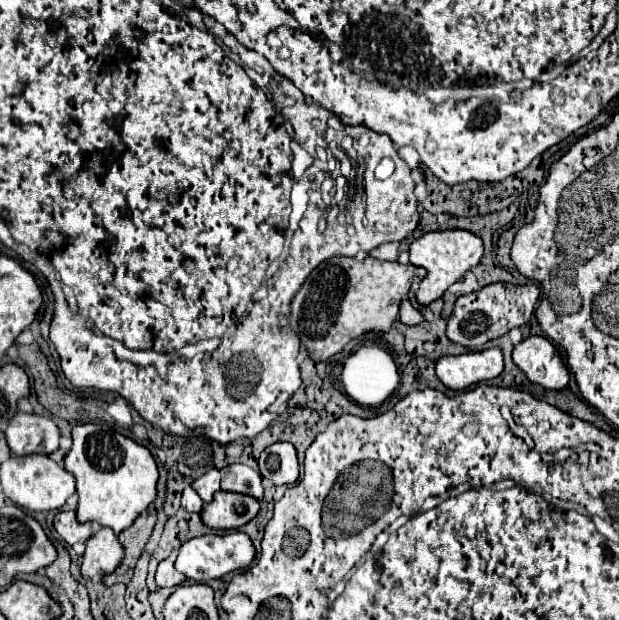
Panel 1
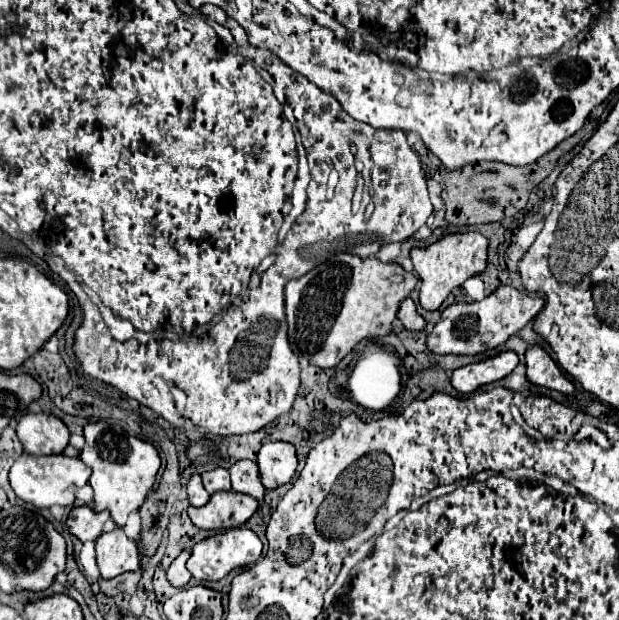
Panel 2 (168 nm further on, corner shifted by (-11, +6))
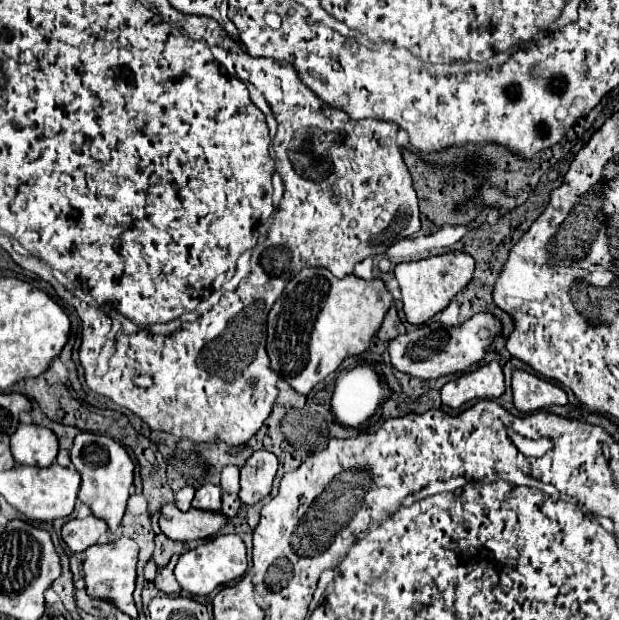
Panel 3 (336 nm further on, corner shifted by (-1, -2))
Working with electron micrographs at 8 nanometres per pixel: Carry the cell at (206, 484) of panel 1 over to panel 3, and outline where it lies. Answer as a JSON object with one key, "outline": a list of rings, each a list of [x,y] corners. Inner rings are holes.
{"outline":[[[203,484],[197,488],[195,498],[193,498],[193,508],[201,510],[221,510],[221,488],[215,484]]]}

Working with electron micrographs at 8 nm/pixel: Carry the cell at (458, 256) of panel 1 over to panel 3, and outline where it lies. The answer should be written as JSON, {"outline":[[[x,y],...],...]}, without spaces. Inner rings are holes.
{"outline":[[[447,252],[423,260],[397,264],[393,272],[401,286],[405,318],[417,326],[429,322],[437,312],[441,312],[453,300],[457,292],[461,292],[471,282],[473,270],[475,270],[475,260],[465,252]]]}

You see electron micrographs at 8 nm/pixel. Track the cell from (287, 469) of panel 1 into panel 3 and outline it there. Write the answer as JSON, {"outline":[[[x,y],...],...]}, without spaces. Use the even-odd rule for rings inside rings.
{"outline":[[[269,450],[253,452],[245,466],[241,468],[241,492],[239,498],[243,504],[257,504],[271,494],[273,480],[279,468],[279,460]]]}

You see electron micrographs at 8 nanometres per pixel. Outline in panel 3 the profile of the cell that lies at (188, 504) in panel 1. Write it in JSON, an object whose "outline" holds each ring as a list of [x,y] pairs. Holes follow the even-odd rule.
{"outline":[[[185,486],[175,494],[175,504],[179,510],[189,510],[191,508],[191,500],[193,500],[195,488],[193,486]]]}

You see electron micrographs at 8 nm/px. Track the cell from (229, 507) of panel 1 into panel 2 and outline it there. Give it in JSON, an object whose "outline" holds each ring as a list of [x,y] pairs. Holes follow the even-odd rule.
{"outline":[[[229,490],[213,494],[211,500],[201,508],[189,506],[187,514],[191,522],[201,530],[227,530],[243,526],[255,510],[257,510],[255,498]]]}

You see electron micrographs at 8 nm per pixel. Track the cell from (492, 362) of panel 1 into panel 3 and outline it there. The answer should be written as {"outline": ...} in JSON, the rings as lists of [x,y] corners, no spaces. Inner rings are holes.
{"outline":[[[489,362],[473,372],[459,376],[457,380],[447,382],[441,388],[441,400],[449,408],[461,408],[465,402],[471,402],[475,398],[495,400],[503,392],[503,370],[497,362]]]}

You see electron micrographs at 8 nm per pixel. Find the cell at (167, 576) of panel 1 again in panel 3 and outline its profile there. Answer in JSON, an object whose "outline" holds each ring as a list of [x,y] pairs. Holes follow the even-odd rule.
{"outline":[[[173,556],[171,562],[169,562],[165,568],[161,568],[161,570],[157,572],[157,576],[155,576],[155,586],[157,586],[159,590],[163,590],[165,594],[175,594],[175,592],[179,592],[179,584],[177,584],[177,580],[175,580],[175,576],[173,576],[175,564],[177,564],[177,556]]]}

